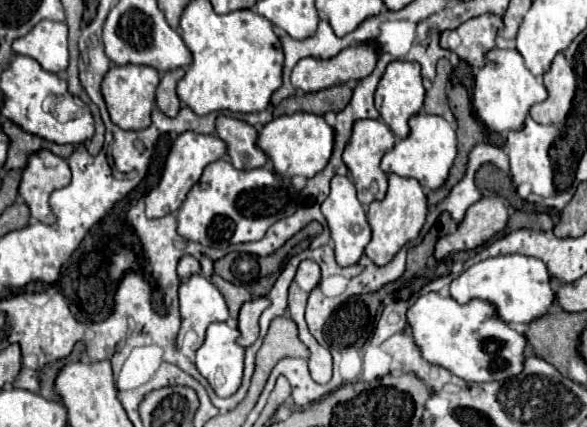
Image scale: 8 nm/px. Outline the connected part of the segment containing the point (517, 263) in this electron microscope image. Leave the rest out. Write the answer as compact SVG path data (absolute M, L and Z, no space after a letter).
M518 254L496 256L470 266L450 284L450 294L460 304L466 304L474 298L492 302L500 318L504 318L504 322L508 324L510 322L530 324L542 318L548 312L548 308L556 302L556 290L552 288L552 276L546 264L538 258Z

